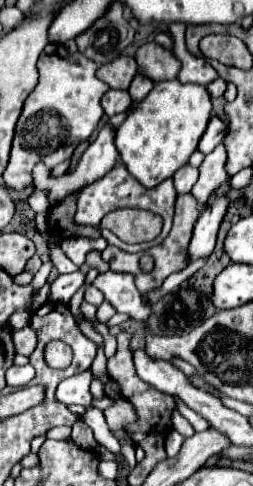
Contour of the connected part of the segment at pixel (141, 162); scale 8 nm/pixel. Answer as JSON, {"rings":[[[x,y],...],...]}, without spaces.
{"rings":[[[178,80],[154,84],[148,98],[136,104],[116,130],[116,148],[128,172],[146,188],[154,188],[184,166],[210,120],[212,102],[204,86],[180,84]]]}

